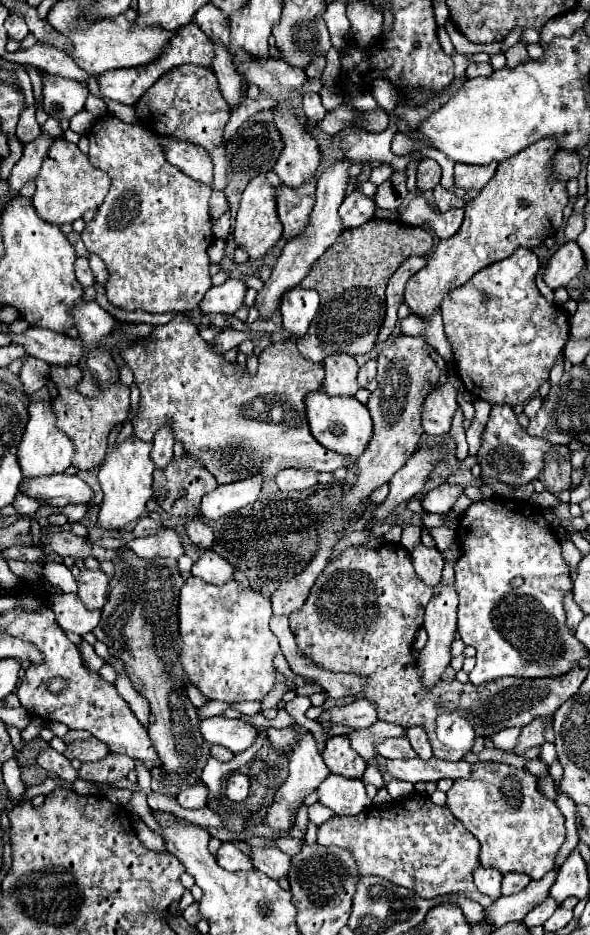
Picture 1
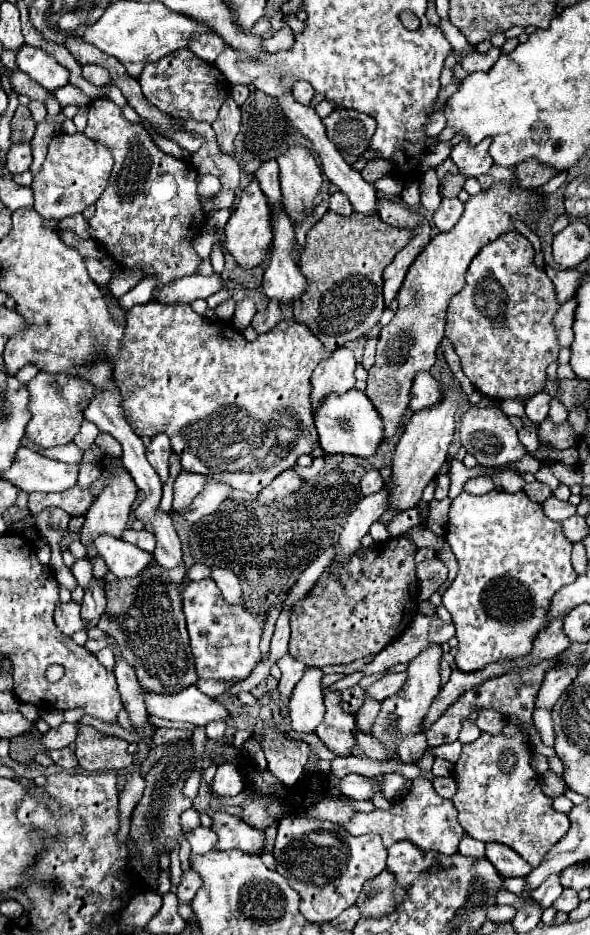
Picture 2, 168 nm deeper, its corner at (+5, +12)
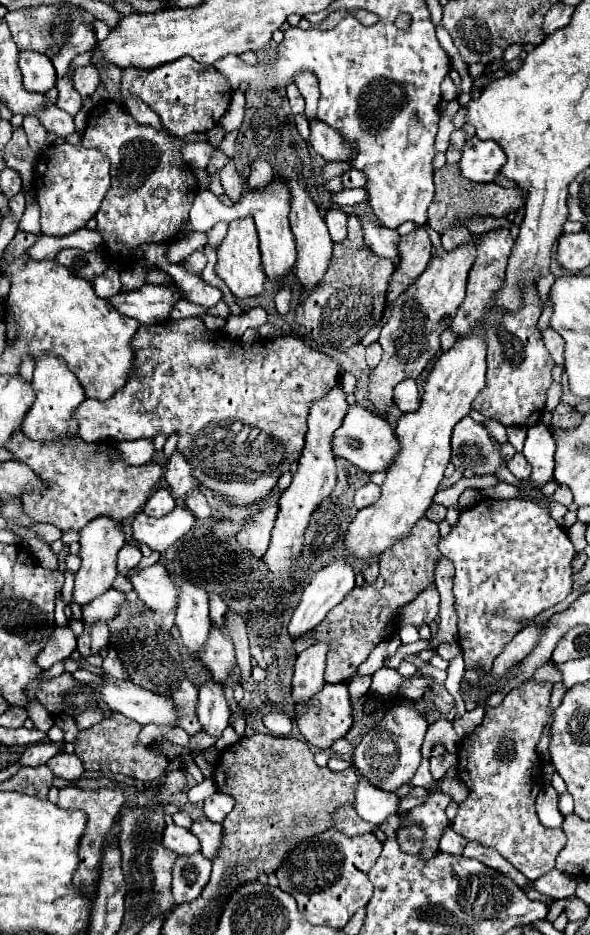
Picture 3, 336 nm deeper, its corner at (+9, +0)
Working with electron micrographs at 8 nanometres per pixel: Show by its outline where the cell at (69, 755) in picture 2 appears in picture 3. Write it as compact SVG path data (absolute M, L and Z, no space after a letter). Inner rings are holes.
M60 752L56 756L50 758L50 762L46 762L48 768L58 776L58 778L64 778L68 782L74 782L82 776L84 772L84 764L82 760L76 756L76 754L66 754L66 752Z

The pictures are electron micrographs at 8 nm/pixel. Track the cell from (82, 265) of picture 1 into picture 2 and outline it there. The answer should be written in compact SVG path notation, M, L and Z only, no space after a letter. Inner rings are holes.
M84 258L84 266L86 266L90 278L92 278L96 284L104 284L104 286L108 284L112 272L110 272L108 268L104 268L104 266L100 264L100 260L92 260L92 258L88 260L88 258Z

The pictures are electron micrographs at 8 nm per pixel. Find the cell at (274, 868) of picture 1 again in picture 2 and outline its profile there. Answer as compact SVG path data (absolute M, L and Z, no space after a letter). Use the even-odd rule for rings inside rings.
M218 812L212 816L212 830L218 834L216 850L242 850L246 854L262 856L262 850L266 846L266 834L238 816L230 816L224 812Z

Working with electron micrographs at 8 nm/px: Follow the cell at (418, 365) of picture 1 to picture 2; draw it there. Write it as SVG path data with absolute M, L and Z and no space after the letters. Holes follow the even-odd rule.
M514 178L498 180L488 190L482 190L464 204L464 214L458 224L434 236L428 246L412 262L404 284L398 292L398 312L388 326L382 326L378 336L376 364L368 370L366 396L372 400L384 422L384 442L396 434L402 418L410 408L410 388L418 372L428 370L436 362L436 348L444 338L444 318L448 310L448 300L464 288L464 274L472 258L502 234L514 230L512 218L534 224L534 220L544 212L538 200L538 190L522 190Z

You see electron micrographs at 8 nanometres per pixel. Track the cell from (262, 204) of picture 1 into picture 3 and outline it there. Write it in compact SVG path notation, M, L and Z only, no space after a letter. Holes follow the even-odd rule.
M242 218L242 220L232 220L226 238L222 240L222 244L218 246L218 262L214 272L218 274L218 278L228 286L228 290L236 296L236 298L248 298L248 296L258 296L264 290L264 282L266 282L266 274L262 270L260 264L260 250L258 250L258 234L256 234L256 226L254 220Z

